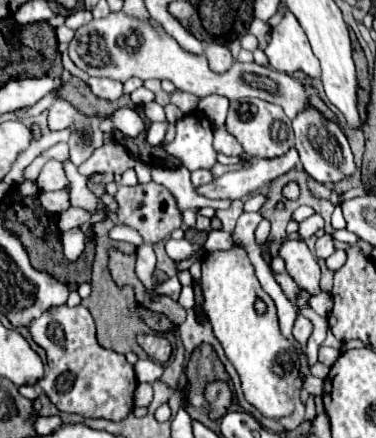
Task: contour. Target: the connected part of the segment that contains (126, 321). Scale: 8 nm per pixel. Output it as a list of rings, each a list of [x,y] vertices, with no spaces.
[[[110,219],[94,225],[94,233],[96,233],[96,259],[94,259],[94,267],[92,267],[92,293],[90,293],[88,299],[82,301],[82,305],[94,317],[96,331],[98,331],[98,343],[102,347],[118,351],[118,353],[134,351],[134,353],[138,353],[138,357],[144,357],[144,351],[142,351],[142,347],[136,341],[138,331],[144,331],[144,327],[140,329],[138,319],[134,319],[134,313],[130,313],[130,297],[124,297],[126,303],[120,305],[122,297],[118,297],[118,287],[116,287],[116,283],[114,283],[114,279],[112,279],[112,275],[108,271],[108,253],[110,253],[110,249],[120,249],[122,253],[130,255],[132,251],[136,251],[136,247],[132,247],[130,243],[124,243],[124,241],[112,241],[108,237],[108,231],[112,227],[114,227],[114,223]]]

